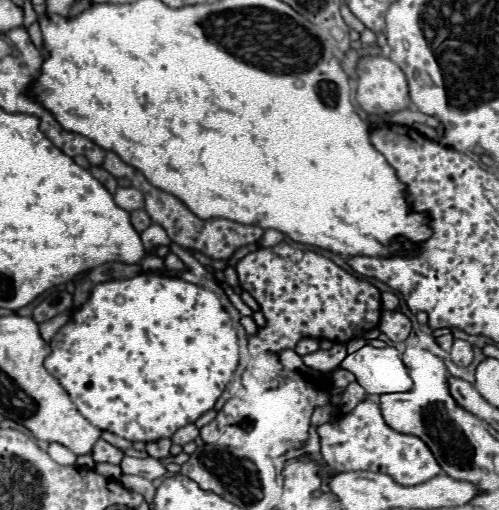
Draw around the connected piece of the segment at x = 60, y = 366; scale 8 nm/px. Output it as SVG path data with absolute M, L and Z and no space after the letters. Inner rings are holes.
M144 272L130 280L110 280L110 282L102 282L98 286L94 286L88 302L84 306L80 306L72 314L68 324L56 332L50 346L52 346L52 354L46 358L44 366L66 388L66 392L74 400L80 414L86 420L90 420L94 426L98 426L100 430L114 432L130 442L136 442L136 440L154 442L160 438L170 438L178 428L182 428L190 422L196 422L204 412L214 408L216 400L224 392L224 388L230 382L230 378L236 370L236 364L238 364L238 336L236 336L236 330L232 328L232 318L222 308L218 296L196 284L190 284L176 276L168 276L168 274L160 274L160 272Z

